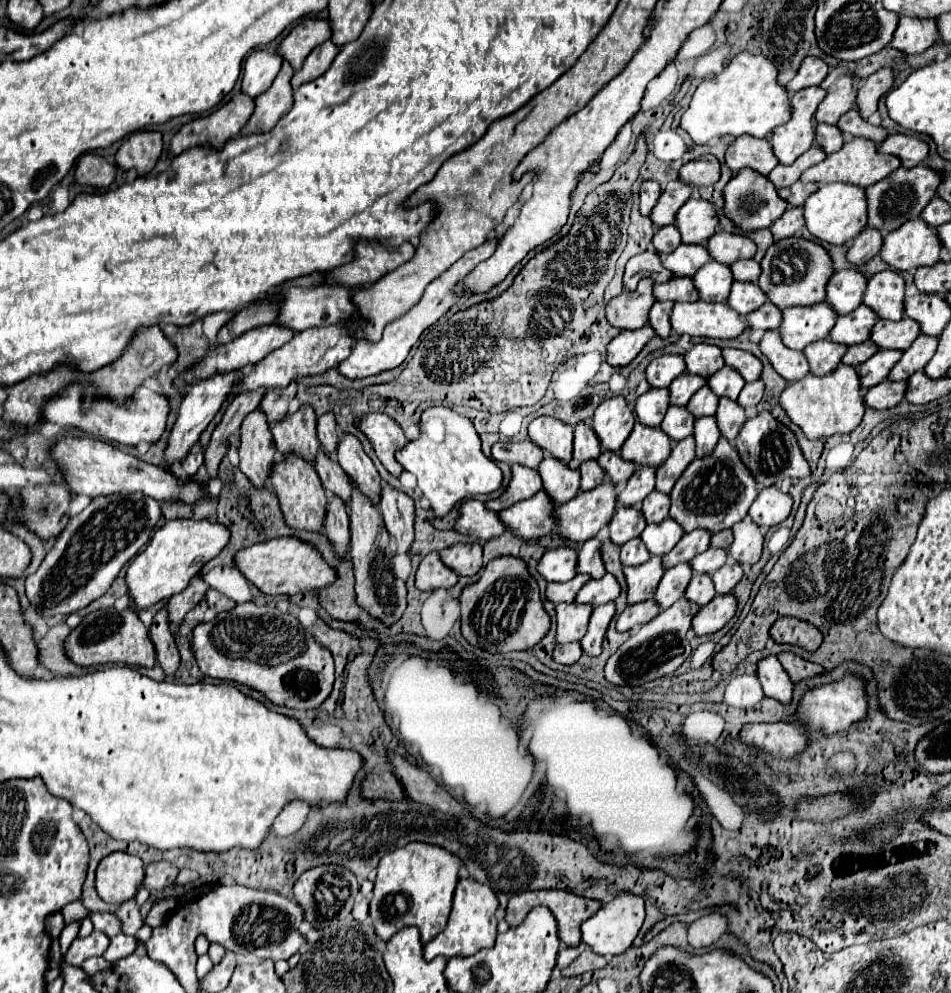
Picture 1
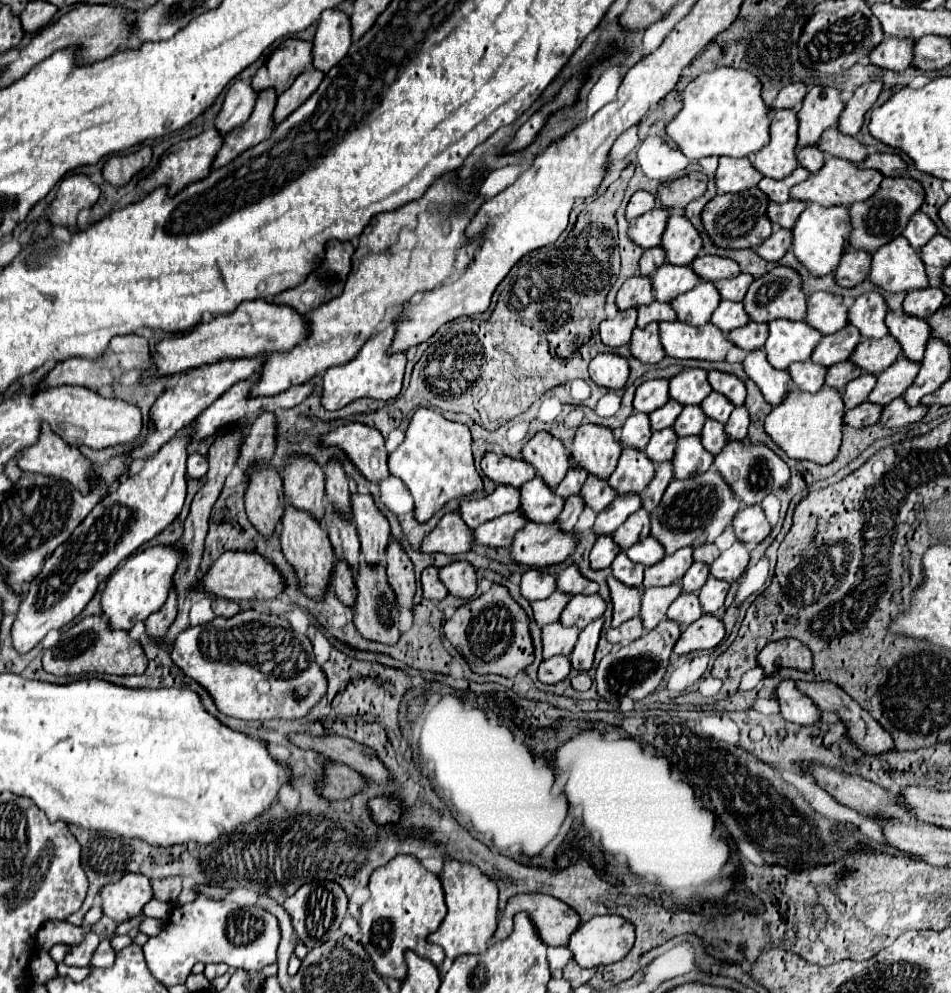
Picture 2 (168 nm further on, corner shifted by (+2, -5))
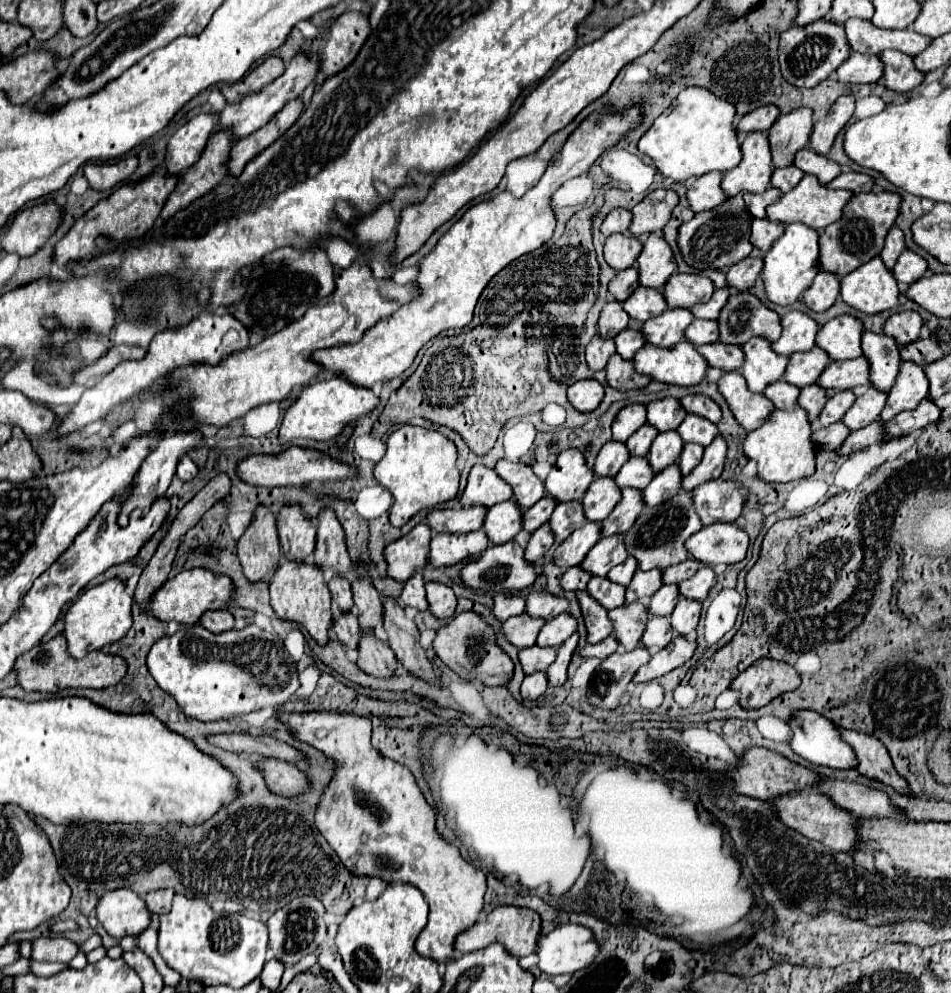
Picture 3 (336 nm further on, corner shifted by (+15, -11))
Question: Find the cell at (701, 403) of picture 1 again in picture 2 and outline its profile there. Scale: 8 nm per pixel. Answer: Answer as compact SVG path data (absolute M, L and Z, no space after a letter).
M686 405L682 409L682 413L678 415L676 423L674 423L674 431L680 437L698 435L702 431L704 421L706 421L706 417L702 417L702 407L698 407L698 405Z

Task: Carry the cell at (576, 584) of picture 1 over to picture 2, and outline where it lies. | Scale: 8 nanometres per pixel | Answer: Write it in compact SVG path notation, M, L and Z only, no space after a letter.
M554 591L548 599L532 601L536 623L540 627L544 627L544 625L548 625L552 621L558 621L560 613L564 611L564 607L566 607L568 601L570 601L570 597L566 597L566 593L558 593L558 591Z

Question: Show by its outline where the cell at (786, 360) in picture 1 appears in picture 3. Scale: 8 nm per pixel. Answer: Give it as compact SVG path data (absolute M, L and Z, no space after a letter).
M739 371L725 373L717 381L717 389L727 401L735 421L745 431L761 427L761 423L765 423L765 419L769 419L769 413L775 409L773 403L769 403L769 399L765 399L761 393L751 393L747 389L745 379L739 375Z

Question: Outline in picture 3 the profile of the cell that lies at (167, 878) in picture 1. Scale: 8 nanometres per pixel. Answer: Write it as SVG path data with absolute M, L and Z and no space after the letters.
M159 889L159 891L147 893L147 895L145 895L147 909L149 909L151 913L157 913L157 915L169 913L169 911L171 911L173 895L175 895L175 891L171 891L171 889Z

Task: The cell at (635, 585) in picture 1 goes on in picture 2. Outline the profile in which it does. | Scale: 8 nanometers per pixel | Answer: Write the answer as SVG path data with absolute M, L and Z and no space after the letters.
M608 577L610 593L612 593L612 603L614 603L614 621L612 627L618 627L620 623L632 619L638 615L638 605L642 601L642 589L626 589L626 585L614 581L614 577Z

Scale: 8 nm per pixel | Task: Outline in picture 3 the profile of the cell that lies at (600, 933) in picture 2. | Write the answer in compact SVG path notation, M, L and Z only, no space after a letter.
M559 925L549 933L543 933L537 941L537 965L543 973L561 975L575 973L589 963L599 953L599 945L593 933L581 925Z

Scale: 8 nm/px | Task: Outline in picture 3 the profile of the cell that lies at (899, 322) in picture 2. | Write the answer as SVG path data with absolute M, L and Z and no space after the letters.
M863 333L861 337L863 357L869 361L869 383L877 391L889 391L895 383L901 357L899 349L887 335Z

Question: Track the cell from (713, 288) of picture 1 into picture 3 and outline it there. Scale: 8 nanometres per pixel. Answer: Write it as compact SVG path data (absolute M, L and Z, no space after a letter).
M667 309L659 317L645 321L641 327L641 335L645 339L645 345L673 347L683 339L683 331L691 321L693 315L689 309Z

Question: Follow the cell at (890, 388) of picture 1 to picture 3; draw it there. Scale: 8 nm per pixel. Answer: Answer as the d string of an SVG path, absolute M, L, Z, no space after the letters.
M839 421L839 423L833 423L831 427L821 427L813 431L813 443L817 443L827 451L835 451L841 447L847 435L849 435L849 429Z

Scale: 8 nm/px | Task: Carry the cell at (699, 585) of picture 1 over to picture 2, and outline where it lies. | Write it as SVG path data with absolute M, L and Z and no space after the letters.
M682 593L668 609L668 619L680 625L690 625L702 617L702 607L698 605L698 593Z

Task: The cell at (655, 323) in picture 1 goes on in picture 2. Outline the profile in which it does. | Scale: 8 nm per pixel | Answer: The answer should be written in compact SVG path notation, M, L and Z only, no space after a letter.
M658 323L646 325L646 329L634 329L632 355L644 363L658 363L664 357L662 343L658 341Z

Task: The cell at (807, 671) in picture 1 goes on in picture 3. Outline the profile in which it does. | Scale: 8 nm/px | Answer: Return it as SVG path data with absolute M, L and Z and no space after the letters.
M841 729L839 733L843 737L843 741L847 741L859 759L859 767L857 771L867 777L867 779L877 779L879 783L893 787L897 793L901 795L909 795L911 789L907 785L905 779L901 779L901 775L897 775L891 757L887 753L887 749L883 747L881 741L877 741L871 735L865 733L857 733L857 731L849 731L849 729Z

